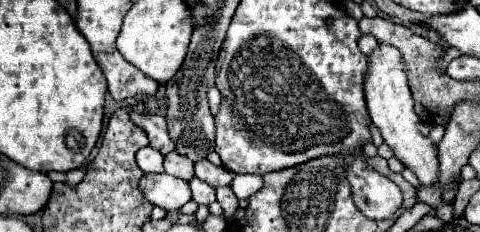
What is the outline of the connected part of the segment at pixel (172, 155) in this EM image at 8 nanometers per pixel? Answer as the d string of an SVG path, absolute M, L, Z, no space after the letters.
M169 152L165 156L165 172L167 174L173 174L177 178L183 178L183 180L191 180L195 174L193 174L193 164L191 160L187 160L185 156L177 154L177 152Z

